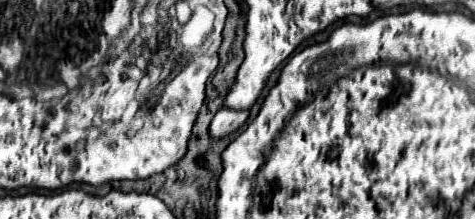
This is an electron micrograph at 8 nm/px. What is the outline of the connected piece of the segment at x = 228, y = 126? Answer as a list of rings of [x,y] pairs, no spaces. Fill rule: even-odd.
[[[221,108],[213,122],[209,124],[209,136],[211,138],[223,138],[223,136],[229,136],[233,134],[241,124],[245,124],[249,112],[243,110],[243,112],[235,112],[235,110],[227,110],[227,108]]]

